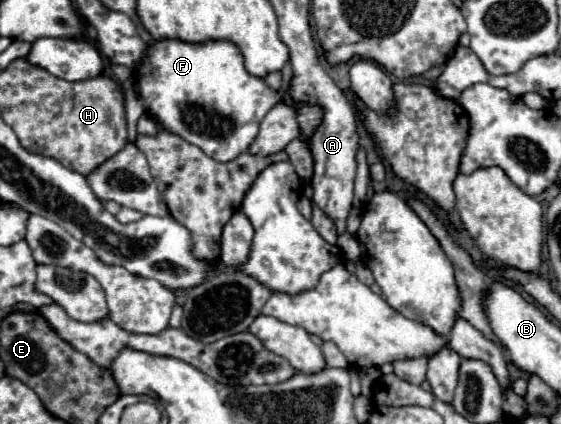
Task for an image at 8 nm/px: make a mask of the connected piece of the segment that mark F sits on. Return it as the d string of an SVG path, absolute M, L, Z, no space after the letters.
M160 40L148 48L148 56L140 64L138 86L146 110L160 120L168 132L174 132L198 146L204 154L220 162L230 162L254 142L262 118L272 106L280 102L276 90L268 88L262 78L250 76L244 68L244 58L240 50L228 40L208 40L204 44L188 44L180 40Z

